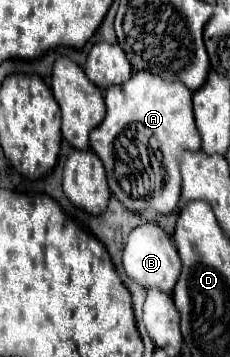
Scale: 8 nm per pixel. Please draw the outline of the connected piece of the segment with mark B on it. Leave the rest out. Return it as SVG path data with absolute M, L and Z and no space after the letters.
M145 222L135 230L131 230L129 240L125 244L125 252L123 252L123 266L125 266L125 272L143 288L155 286L167 294L173 292L173 286L181 272L181 260L171 242L171 236L165 234L157 222Z

